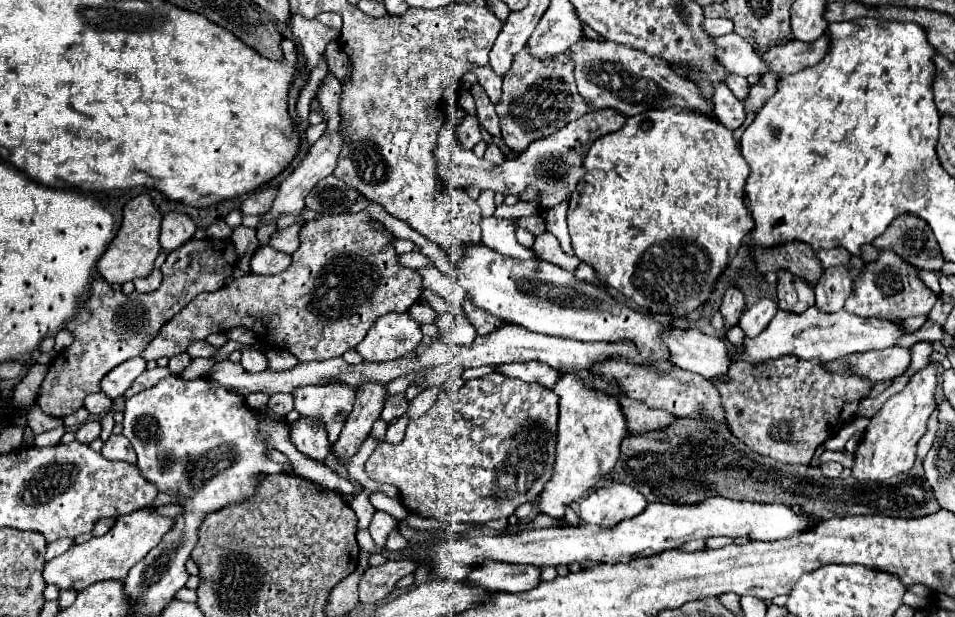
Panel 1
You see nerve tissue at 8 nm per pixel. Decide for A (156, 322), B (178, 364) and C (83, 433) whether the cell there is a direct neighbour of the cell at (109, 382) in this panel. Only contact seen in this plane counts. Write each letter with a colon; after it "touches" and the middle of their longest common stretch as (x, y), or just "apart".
A: touches (115, 367)
B: apart
C: apart

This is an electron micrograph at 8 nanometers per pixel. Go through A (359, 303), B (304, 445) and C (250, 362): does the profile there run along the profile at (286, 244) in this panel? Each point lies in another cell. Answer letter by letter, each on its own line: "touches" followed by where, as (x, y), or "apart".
A: touches (298, 238)
B: apart
C: apart

